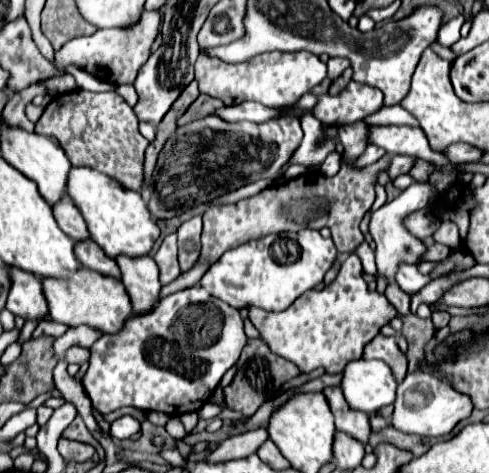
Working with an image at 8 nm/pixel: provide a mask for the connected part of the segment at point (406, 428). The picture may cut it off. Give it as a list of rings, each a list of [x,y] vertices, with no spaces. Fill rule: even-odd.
[[[411,372],[405,376],[405,380],[397,386],[397,398],[395,398],[395,412],[391,416],[391,424],[409,434],[419,436],[443,436],[453,430],[453,426],[465,418],[469,418],[473,410],[473,402],[467,394],[461,394],[453,390],[443,380],[437,380],[435,376],[427,372]]]

